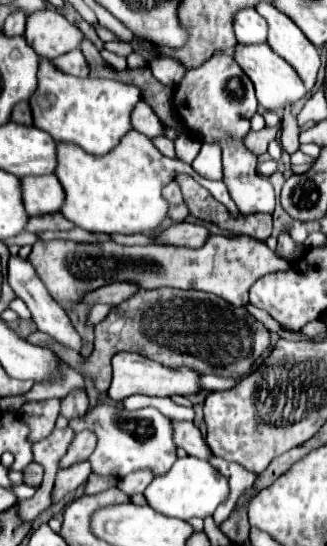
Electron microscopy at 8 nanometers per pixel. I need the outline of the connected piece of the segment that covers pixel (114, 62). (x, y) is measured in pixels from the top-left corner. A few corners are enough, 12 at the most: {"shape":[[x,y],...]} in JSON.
{"shape":[[106,49],[100,51],[104,61],[114,69],[126,69],[126,59]]}

